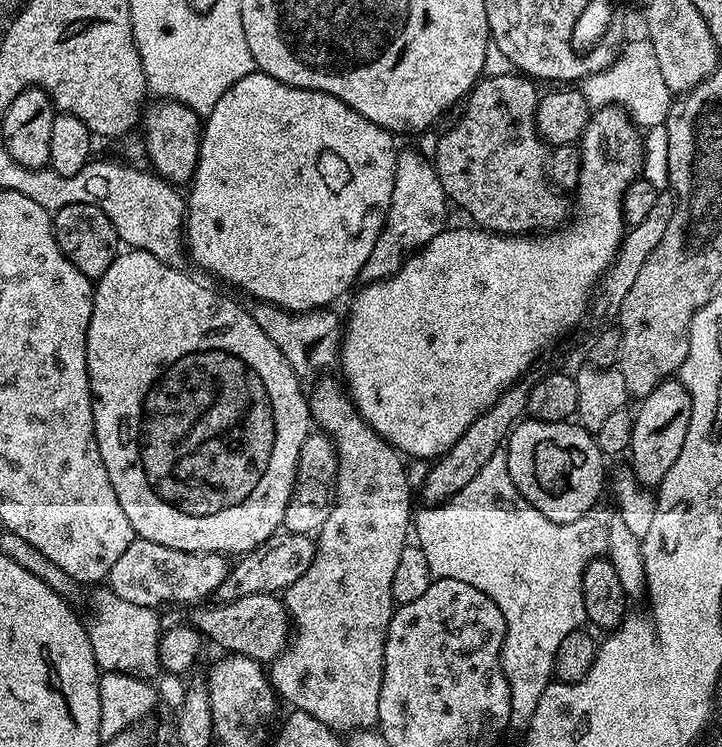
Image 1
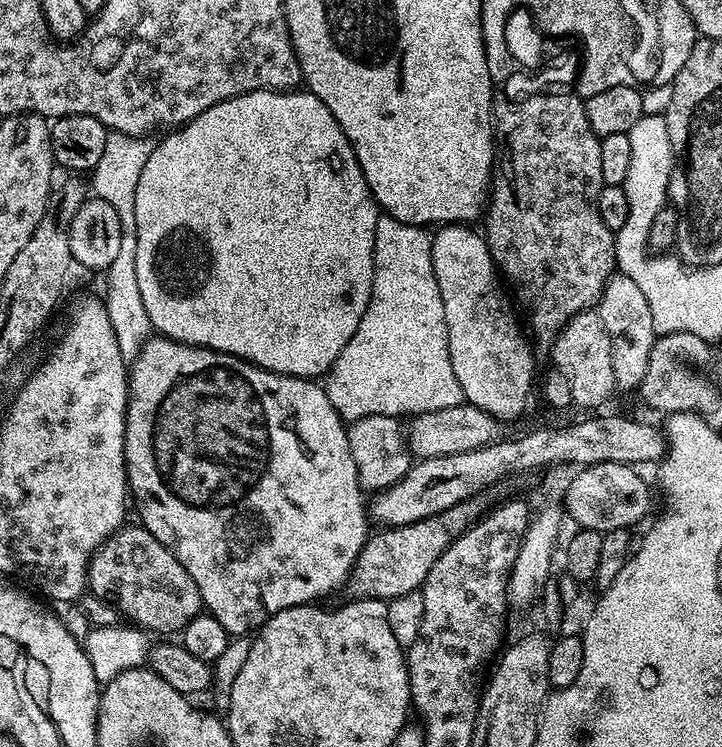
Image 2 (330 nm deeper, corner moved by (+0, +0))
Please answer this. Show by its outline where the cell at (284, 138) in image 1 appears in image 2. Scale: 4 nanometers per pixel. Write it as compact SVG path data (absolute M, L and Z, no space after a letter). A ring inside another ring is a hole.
M259 88L226 98L226 102L218 102L210 106L210 110L202 110L202 114L193 120L169 132L172 133L161 144L157 143L150 158L146 158L142 178L138 178L138 191L134 193L134 222L138 238L134 270L138 274L138 294L142 294L142 306L146 306L149 325L159 335L179 344L225 352L282 376L320 378L331 372L338 354L342 354L342 346L354 338L354 330L358 330L358 322L362 322L362 314L366 314L366 306L370 302L378 219L378 205L362 174L362 166L334 114L326 110L313 92L275 92Z

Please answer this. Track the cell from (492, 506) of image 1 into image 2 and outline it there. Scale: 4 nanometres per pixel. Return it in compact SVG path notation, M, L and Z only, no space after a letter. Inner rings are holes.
M387 214L377 219L370 302L366 314L362 314L362 322L358 322L358 330L354 330L354 338L342 346L342 354L338 354L332 371L326 376L330 402L345 422L363 416L396 416L396 404L400 408L416 408L412 410L435 410L465 403L464 391L458 386L458 378L454 378L454 366L450 362L446 310L434 278L432 236L424 232L427 231L421 225L398 222Z

